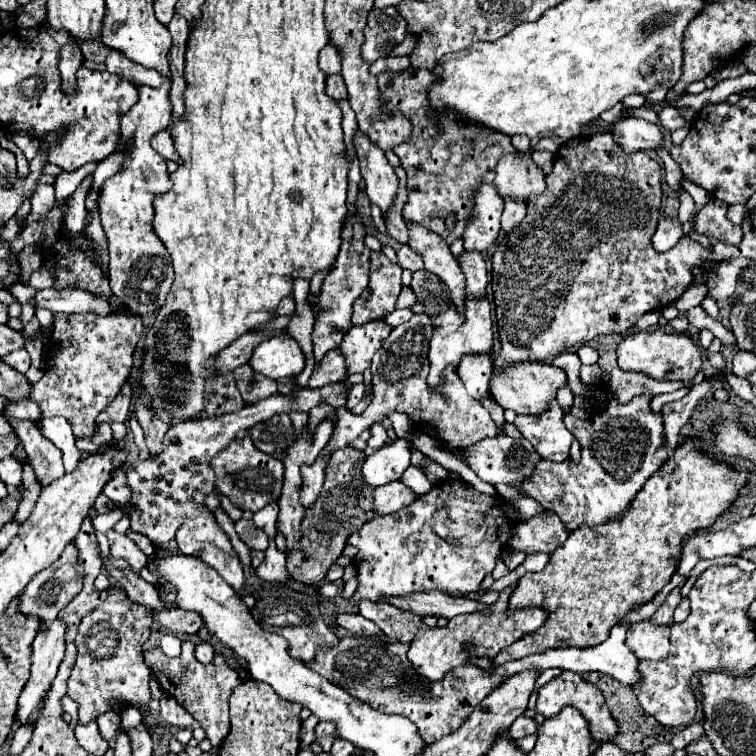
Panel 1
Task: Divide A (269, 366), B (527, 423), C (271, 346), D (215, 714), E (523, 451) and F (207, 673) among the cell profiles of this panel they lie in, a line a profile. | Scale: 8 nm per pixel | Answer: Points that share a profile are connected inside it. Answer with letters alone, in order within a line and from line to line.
A C
B
D F
E

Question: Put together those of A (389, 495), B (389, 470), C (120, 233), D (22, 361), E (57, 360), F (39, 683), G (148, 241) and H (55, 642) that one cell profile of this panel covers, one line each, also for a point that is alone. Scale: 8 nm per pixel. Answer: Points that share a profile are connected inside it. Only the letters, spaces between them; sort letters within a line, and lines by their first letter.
A
B
C G
D
E
F H

